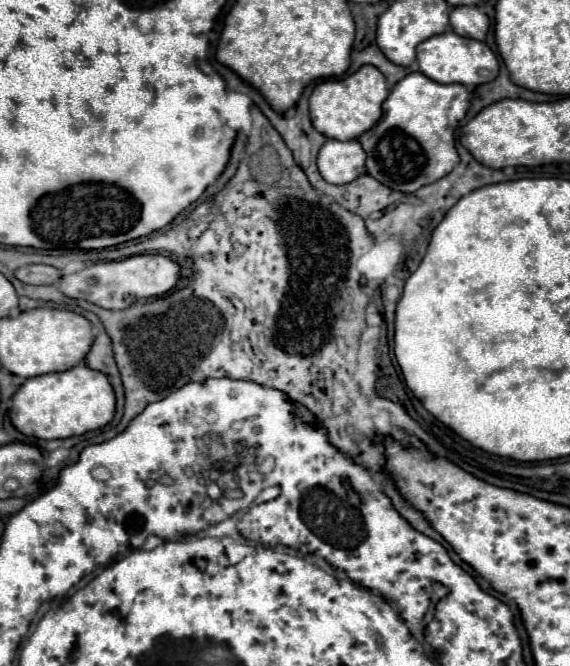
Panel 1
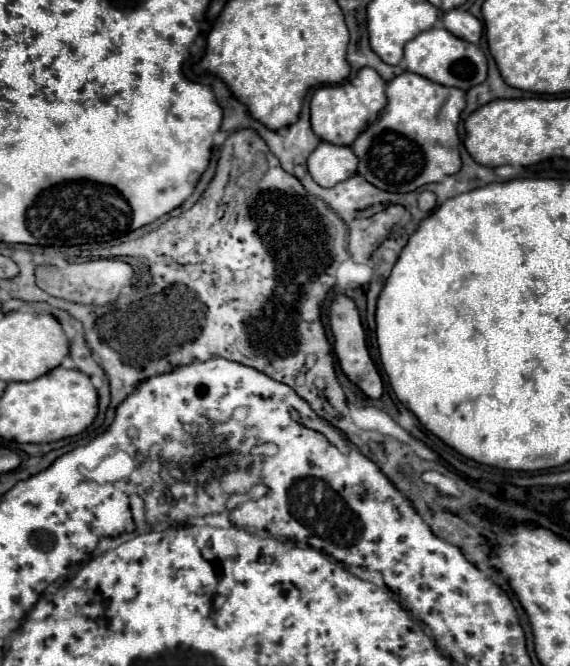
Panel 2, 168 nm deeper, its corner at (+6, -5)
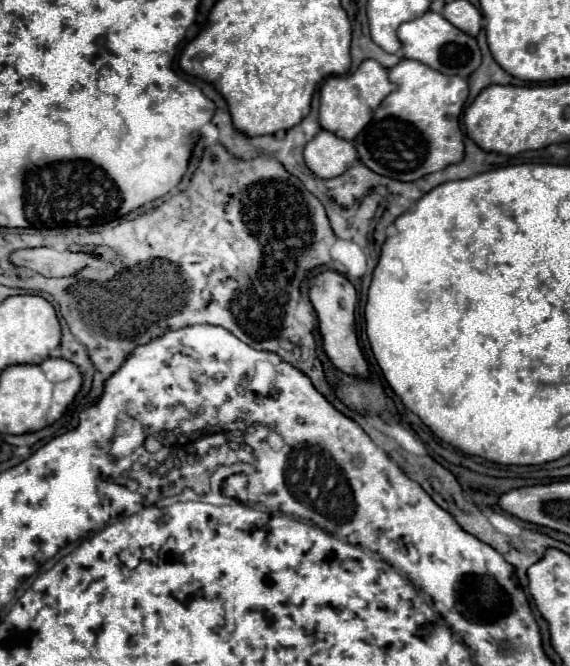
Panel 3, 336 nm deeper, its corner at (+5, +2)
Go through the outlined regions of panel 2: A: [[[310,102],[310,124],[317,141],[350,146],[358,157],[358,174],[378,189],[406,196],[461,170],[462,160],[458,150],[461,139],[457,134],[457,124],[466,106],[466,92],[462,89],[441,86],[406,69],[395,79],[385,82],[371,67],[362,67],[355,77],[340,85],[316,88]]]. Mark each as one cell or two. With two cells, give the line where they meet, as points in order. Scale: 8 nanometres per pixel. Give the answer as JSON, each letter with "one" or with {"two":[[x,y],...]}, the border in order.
{"A":{"two":[[387,82],[385,85],[386,102],[384,106],[377,117],[353,140],[351,145]]}}

